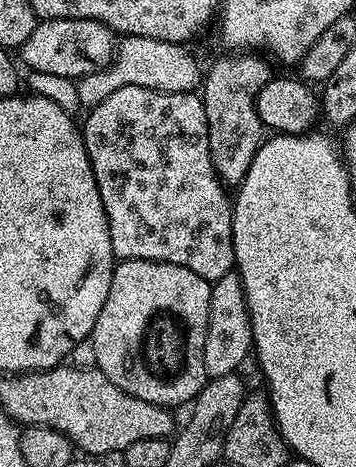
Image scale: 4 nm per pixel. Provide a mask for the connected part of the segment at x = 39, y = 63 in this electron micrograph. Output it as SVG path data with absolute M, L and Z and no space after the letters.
M45 18L37 21L34 32L18 48L19 61L25 62L29 71L48 72L51 75L64 76L79 80L88 74L104 71L113 63L117 55L118 38L114 31L98 20L85 18Z

